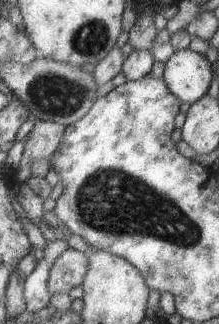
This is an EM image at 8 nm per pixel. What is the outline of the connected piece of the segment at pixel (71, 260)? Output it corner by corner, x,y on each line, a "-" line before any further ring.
69,246
53,260
47,278
49,296
60,292
66,294
83,281
87,267
86,257
83,250

